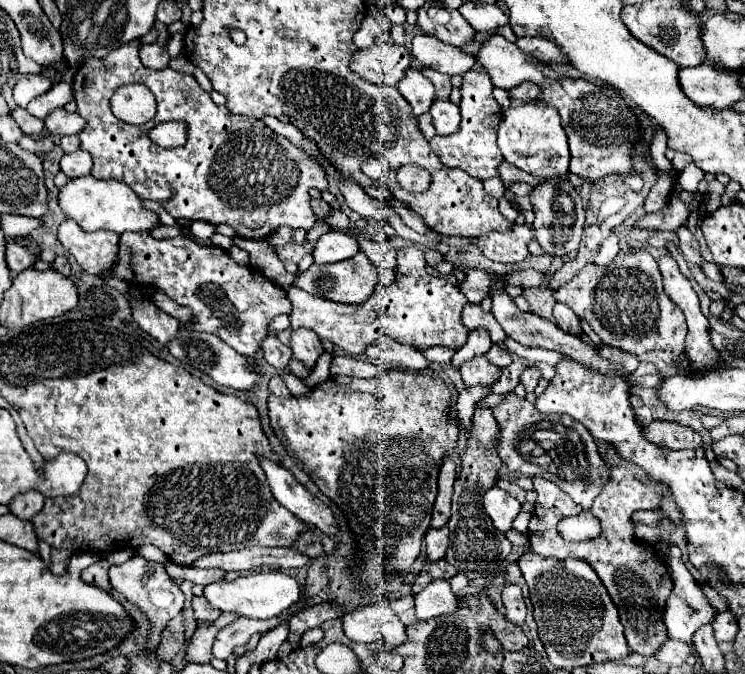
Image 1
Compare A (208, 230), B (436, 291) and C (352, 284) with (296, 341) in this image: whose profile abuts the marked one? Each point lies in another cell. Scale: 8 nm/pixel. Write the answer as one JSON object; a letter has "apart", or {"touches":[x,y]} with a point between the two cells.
{"A":"apart","B":{"touches":[310,329]},"C":"apart"}

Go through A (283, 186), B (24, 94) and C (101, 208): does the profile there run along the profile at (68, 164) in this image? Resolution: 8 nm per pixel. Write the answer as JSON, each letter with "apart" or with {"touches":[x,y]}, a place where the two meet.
{"A":{"touches":[91,158]},"B":"apart","C":{"touches":[80,176]}}

